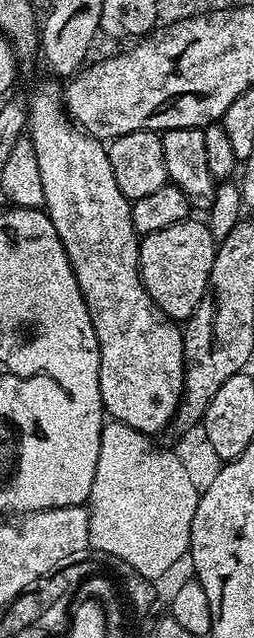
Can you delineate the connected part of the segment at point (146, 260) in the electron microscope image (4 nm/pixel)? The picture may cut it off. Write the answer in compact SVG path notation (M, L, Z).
M197 218L176 222L176 226L167 226L165 230L156 230L156 234L141 237L138 269L142 281L152 302L171 320L185 322L196 306L200 306L200 298L204 298L208 278L212 274L215 247L209 223L202 221L201 224Z

